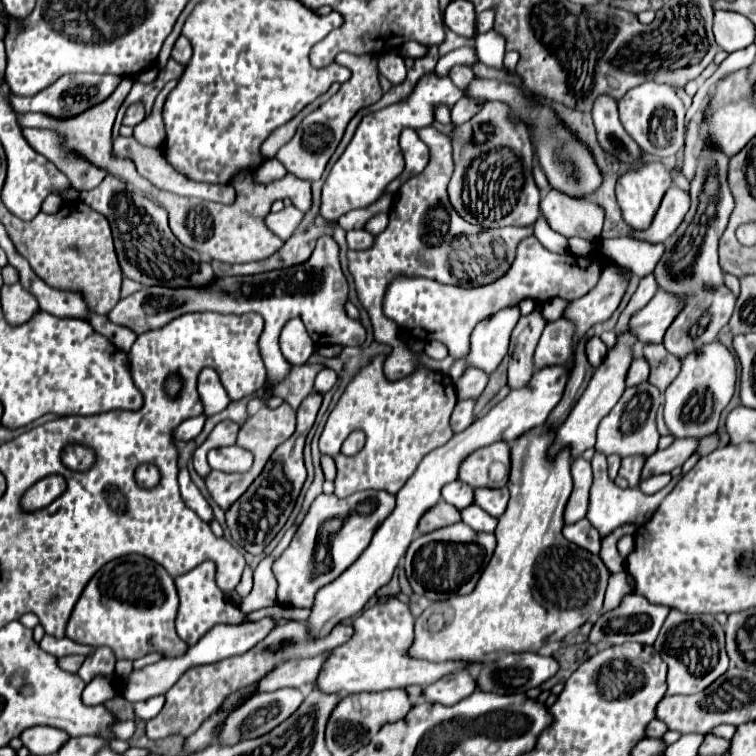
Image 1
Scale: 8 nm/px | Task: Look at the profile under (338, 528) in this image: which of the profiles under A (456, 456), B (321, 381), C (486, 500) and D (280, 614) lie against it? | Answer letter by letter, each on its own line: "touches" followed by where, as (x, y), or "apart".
A: touches (358, 556)
B: apart
C: apart
D: touches (292, 606)

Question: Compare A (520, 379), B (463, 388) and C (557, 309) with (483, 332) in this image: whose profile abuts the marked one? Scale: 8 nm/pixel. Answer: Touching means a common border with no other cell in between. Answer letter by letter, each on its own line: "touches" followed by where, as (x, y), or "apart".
A: touches (510, 336)
B: touches (473, 368)
C: apart

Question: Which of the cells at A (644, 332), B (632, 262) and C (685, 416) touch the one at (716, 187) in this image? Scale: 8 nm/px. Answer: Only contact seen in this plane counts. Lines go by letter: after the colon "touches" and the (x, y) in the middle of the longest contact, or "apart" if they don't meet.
A: touches (676, 314)
B: touches (660, 257)
C: touches (699, 349)

